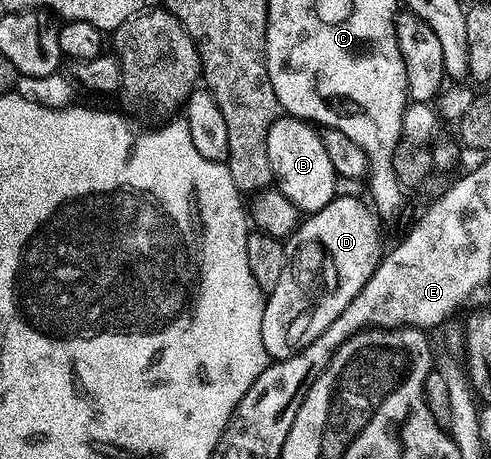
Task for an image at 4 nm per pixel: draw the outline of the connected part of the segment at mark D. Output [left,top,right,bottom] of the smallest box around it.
[261,194,383,360]

